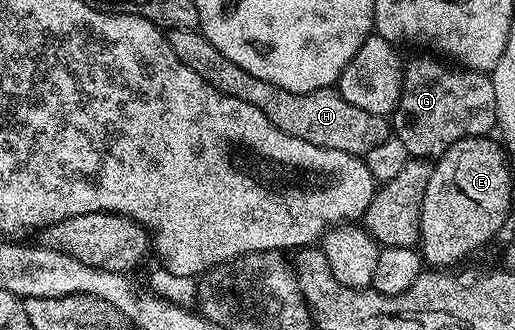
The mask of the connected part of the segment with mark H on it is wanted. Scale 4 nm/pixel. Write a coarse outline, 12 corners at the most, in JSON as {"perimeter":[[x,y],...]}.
{"perimeter":[[198,29],[166,36],[181,65],[261,109],[281,133],[367,156],[384,116],[337,89],[289,93],[229,61]]}

